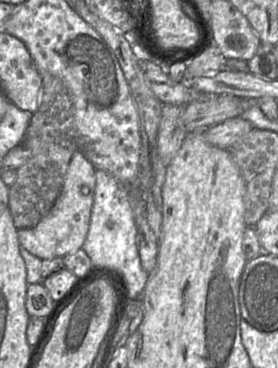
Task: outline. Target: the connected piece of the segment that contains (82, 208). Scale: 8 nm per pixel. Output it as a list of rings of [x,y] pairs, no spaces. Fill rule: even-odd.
[[[77,149],[69,162],[60,194],[50,211],[35,226],[17,230],[22,247],[42,260],[64,257],[82,248],[90,225],[95,170],[93,164]]]

